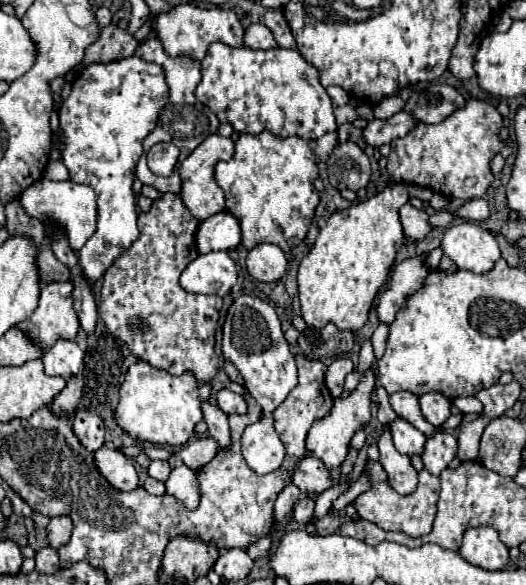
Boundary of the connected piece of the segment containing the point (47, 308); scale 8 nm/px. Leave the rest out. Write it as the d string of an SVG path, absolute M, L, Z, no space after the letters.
M69 281L47 283L41 287L39 307L17 327L43 349L53 347L59 339L75 339L79 319L73 309L73 301L73 285Z

